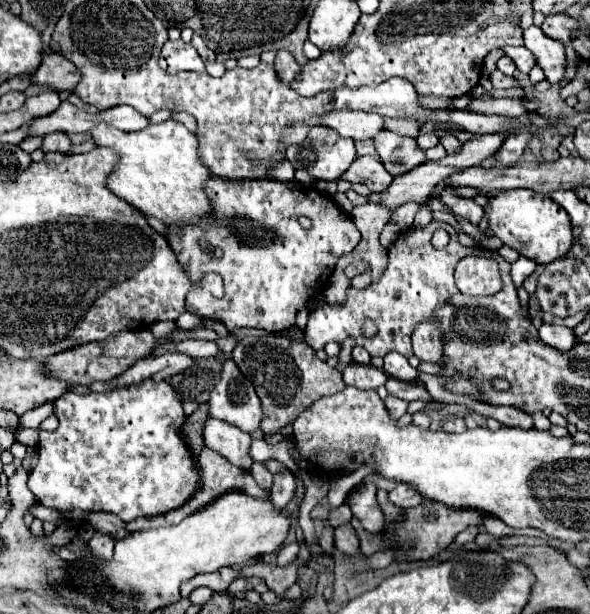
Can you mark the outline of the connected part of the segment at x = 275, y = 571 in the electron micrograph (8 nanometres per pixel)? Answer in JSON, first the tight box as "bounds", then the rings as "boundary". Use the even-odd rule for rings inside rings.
{"bounds":[242,526,310,594],"boundary":[[[297,526],[295,532],[297,534],[296,538],[300,549],[298,552],[298,558],[296,558],[292,564],[280,568],[280,566],[276,566],[276,564],[266,564],[266,562],[258,560],[254,566],[244,568],[242,572],[244,572],[246,576],[258,576],[258,578],[262,578],[262,580],[268,584],[268,588],[270,588],[272,592],[282,594],[288,586],[292,586],[292,584],[296,582],[298,568],[304,566],[304,564],[310,560],[310,551],[306,546],[302,529]]]}

